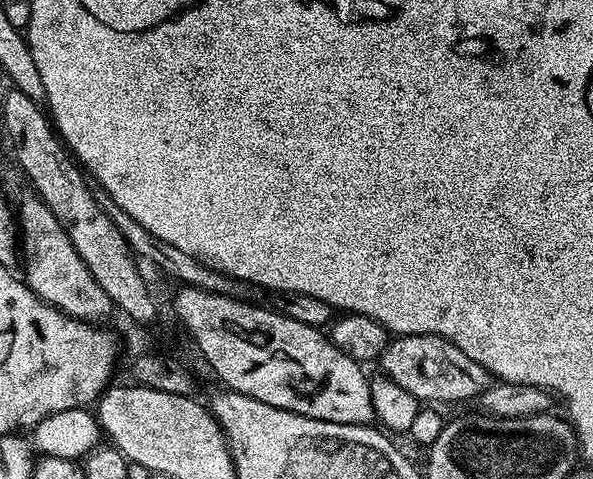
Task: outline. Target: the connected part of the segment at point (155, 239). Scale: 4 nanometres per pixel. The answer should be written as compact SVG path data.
M103 188L94 190L95 201L99 203L103 211L107 212L108 217L122 232L123 237L127 239L129 250L133 256L142 262L150 261L155 268L161 273L170 273L175 280L181 281L182 286L191 289L202 289L208 293L218 293L223 297L233 297L236 299L253 299L256 293L259 293L258 286L252 285L249 281L240 281L234 277L228 277L226 273L216 273L211 267L207 267L202 261L196 261L191 255L187 255L187 251L179 251L179 247L171 247L171 243L166 243L163 239L159 239L159 235L151 235L151 231L147 231L143 227L139 227L139 223L135 223L135 219L131 219L113 199L111 195Z

